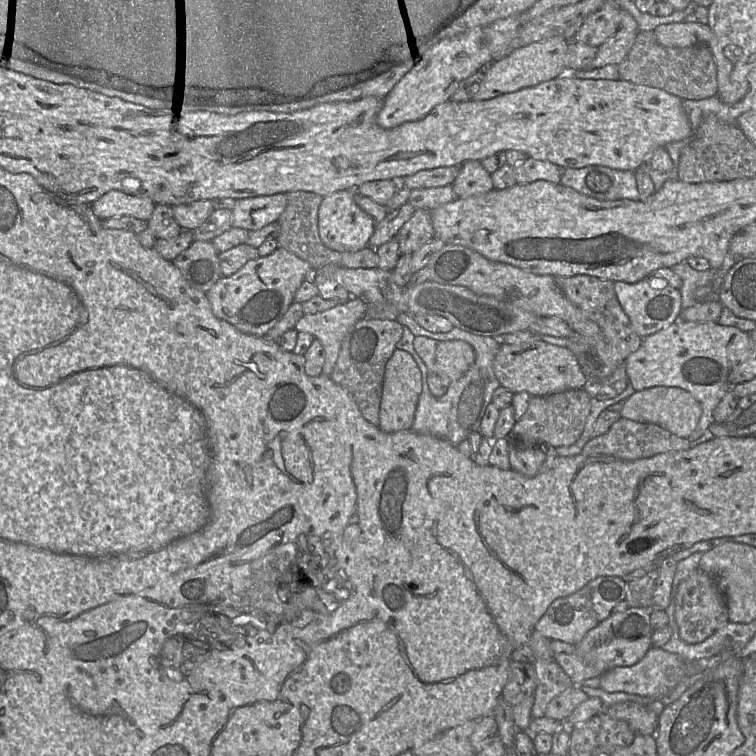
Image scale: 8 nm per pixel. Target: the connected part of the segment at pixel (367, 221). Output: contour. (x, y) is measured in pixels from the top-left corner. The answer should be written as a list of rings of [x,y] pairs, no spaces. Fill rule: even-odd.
[[[342,190],[323,197],[318,211],[318,229],[322,243],[337,252],[356,252],[368,246],[376,225],[355,202],[354,190]]]

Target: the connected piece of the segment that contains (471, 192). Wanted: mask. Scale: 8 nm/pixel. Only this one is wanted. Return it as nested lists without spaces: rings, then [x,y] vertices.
[[[479,160],[464,162],[460,166],[452,187],[458,198],[476,196],[494,189],[491,174]]]

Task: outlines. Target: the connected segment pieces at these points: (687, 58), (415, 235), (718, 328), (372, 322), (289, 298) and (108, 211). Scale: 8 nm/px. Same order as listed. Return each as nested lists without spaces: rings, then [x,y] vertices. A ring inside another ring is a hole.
[[[640,31],[628,55],[617,66],[621,80],[659,88],[683,100],[701,100],[718,94],[717,64],[705,44],[665,47],[657,41],[654,31]]]
[[[416,209],[395,236],[400,256],[413,254],[434,237],[431,212],[427,209]]]
[[[678,319],[669,327],[643,338],[640,348],[626,358],[627,375],[636,391],[655,386],[679,387],[693,395],[701,404],[702,415],[695,430],[688,439],[694,441],[701,437],[714,422],[713,412],[724,394],[731,390],[729,375],[736,365],[749,353],[751,337],[749,333],[732,326],[723,326],[717,322],[688,322]]]
[[[363,318],[345,337],[330,378],[353,397],[362,416],[371,424],[379,424],[379,408],[385,366],[403,335],[403,325],[396,320]]]
[[[279,246],[274,252],[265,257],[248,261],[233,275],[222,276],[206,293],[206,296],[212,312],[217,318],[225,320],[242,333],[263,338],[286,313],[294,302],[296,291],[305,279],[310,278],[311,274],[312,267],[308,262]]]
[[[109,190],[90,204],[101,220],[115,216],[132,216],[147,222],[156,204],[149,198]]]

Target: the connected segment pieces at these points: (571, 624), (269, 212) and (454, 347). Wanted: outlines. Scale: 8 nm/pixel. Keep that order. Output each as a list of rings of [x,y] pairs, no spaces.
[[[600,576],[591,580],[577,592],[554,600],[535,624],[535,631],[550,640],[579,643],[591,629],[612,614],[615,605],[625,600],[626,584],[620,576]]]
[[[286,193],[235,200],[236,204],[232,209],[232,227],[248,231],[256,231],[277,222],[287,206]]]
[[[415,336],[413,346],[429,373],[456,381],[475,361],[473,347],[462,340],[438,341],[426,336]]]

